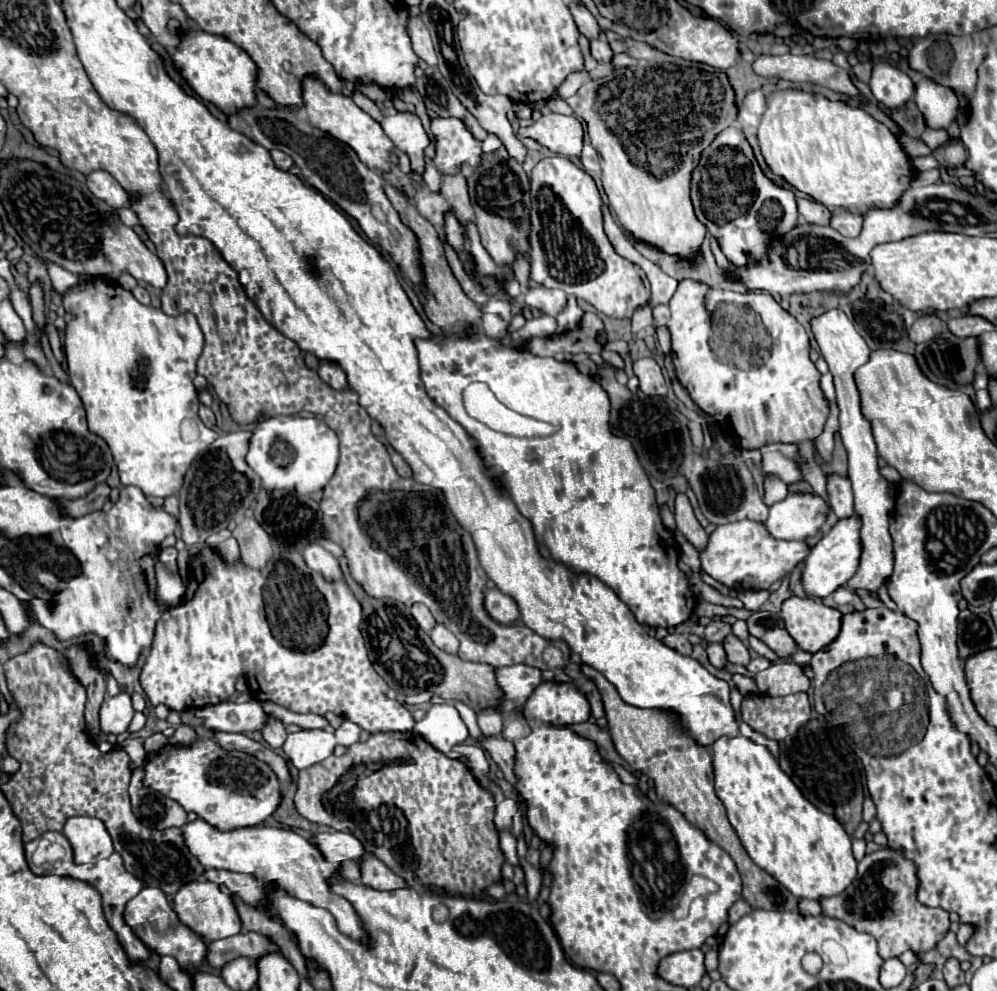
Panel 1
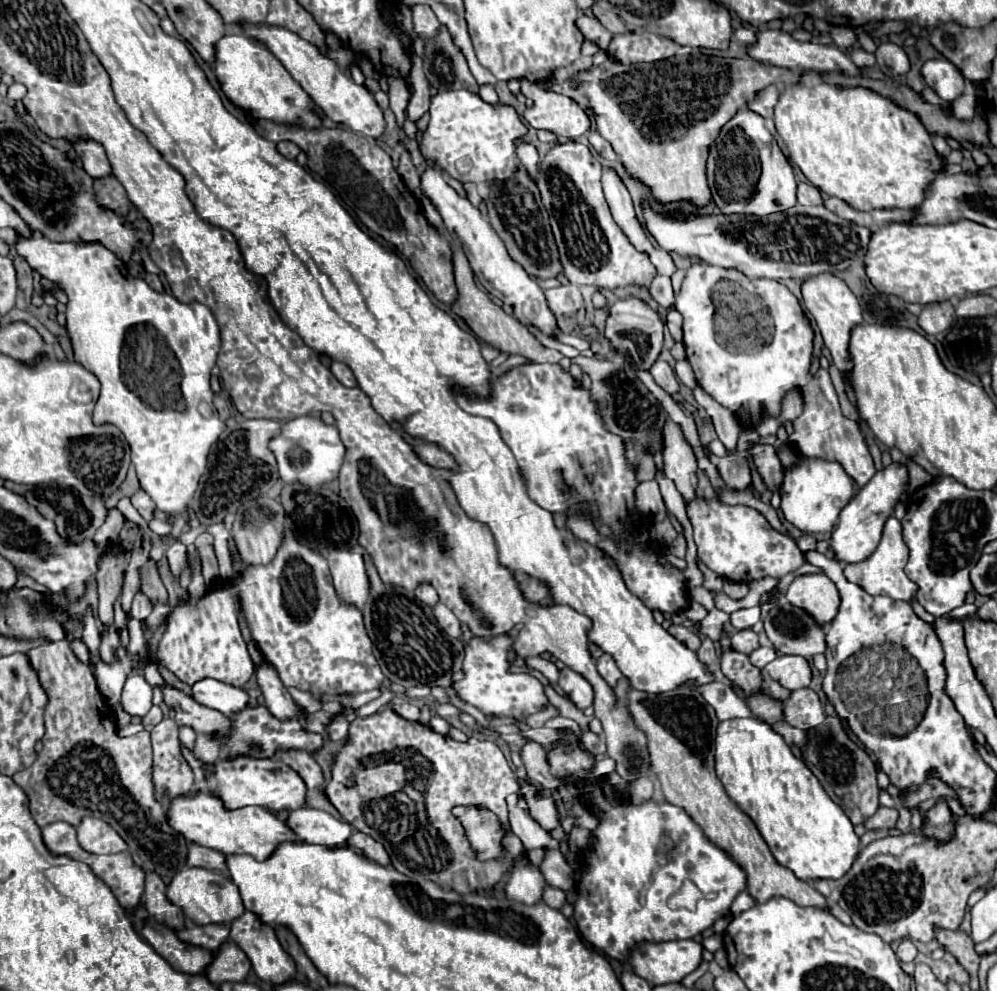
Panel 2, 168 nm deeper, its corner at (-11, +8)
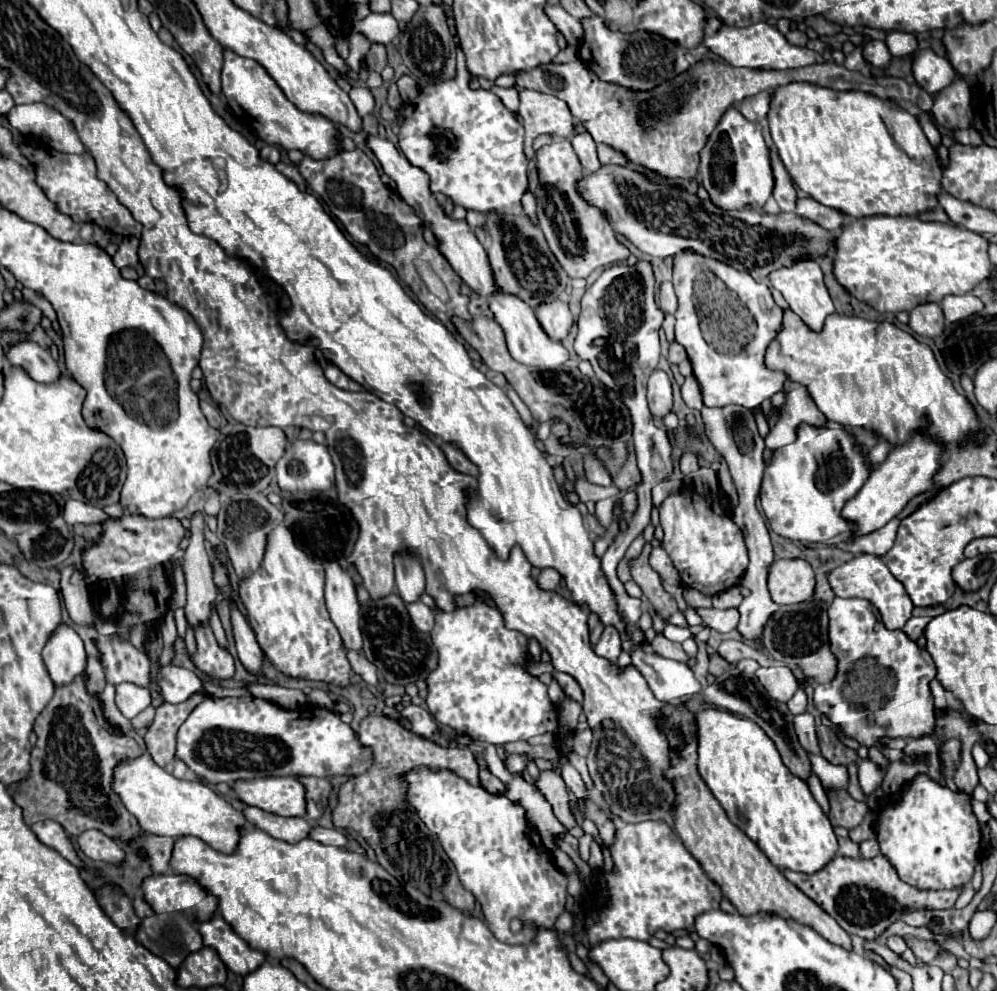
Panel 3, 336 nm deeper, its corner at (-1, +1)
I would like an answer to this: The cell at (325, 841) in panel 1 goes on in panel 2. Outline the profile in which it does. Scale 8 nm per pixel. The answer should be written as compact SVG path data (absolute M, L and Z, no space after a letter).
M302 807L290 811L286 825L296 833L300 841L318 843L328 847L346 847L346 837L350 837L352 827L346 821L338 821L326 811Z

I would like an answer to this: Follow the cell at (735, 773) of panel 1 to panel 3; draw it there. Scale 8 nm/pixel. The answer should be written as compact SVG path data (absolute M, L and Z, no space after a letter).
M708 708L696 716L698 722L698 772L710 792L726 810L732 824L748 834L768 860L780 870L794 870L814 874L822 870L838 854L838 838L828 816L814 800L808 784L794 776L782 762L776 746L766 732L752 720L740 718L732 712Z

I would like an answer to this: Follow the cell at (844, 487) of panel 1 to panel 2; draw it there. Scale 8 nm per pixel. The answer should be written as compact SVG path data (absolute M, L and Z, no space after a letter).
M818 369L812 381L808 381L802 387L802 395L804 395L804 411L800 417L792 421L794 431L788 435L788 443L796 445L796 449L804 457L820 457L828 461L838 461L846 469L846 473L854 477L856 487L866 485L866 481L870 481L870 477L876 473L876 467L858 425L842 415L838 395L836 395L836 389L832 385L828 371Z

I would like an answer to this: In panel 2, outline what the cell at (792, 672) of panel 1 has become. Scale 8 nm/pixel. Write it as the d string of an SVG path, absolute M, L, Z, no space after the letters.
M780 655L774 661L770 661L766 667L766 673L778 681L782 687L794 691L810 685L812 671L808 667L808 661L798 655Z

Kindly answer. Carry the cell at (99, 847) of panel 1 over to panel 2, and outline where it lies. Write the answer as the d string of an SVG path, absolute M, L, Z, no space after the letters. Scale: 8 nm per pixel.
M86 817L78 827L78 841L90 853L120 853L128 845L124 839L102 819Z

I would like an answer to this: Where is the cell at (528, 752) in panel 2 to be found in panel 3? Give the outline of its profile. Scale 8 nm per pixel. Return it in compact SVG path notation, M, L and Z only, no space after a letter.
M542 770L540 776L534 780L534 786L552 804L556 818L566 828L572 828L576 822L574 822L574 816L572 816L572 810L570 810L570 798L568 798L568 790L566 790L562 776L556 770Z

